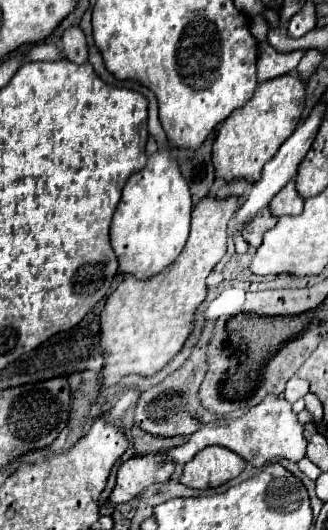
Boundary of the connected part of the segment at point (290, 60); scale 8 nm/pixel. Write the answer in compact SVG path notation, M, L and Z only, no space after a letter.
M269 42L259 44L259 64L257 64L259 82L267 82L271 78L291 74L295 70L295 66L299 64L303 54L305 54L305 50L281 54Z

